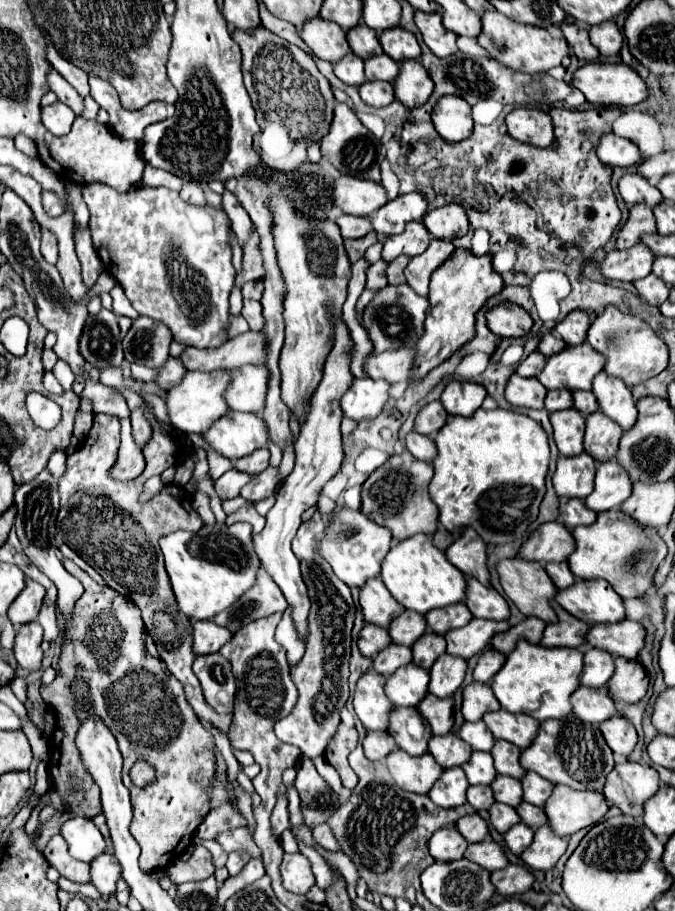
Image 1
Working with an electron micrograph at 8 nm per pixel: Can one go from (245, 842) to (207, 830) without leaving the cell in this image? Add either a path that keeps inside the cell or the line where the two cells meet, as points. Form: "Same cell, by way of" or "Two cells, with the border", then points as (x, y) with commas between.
Two cells, with the border (216, 840), (216, 837), (218, 837), (218, 835), (220, 833), (223, 833), (224, 831), (236, 830), (238, 827), (246, 827)

